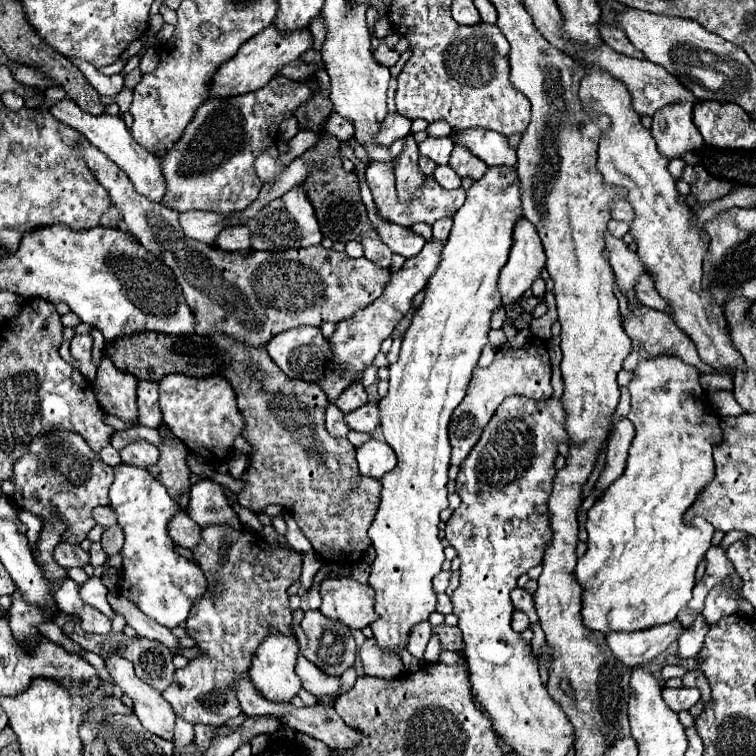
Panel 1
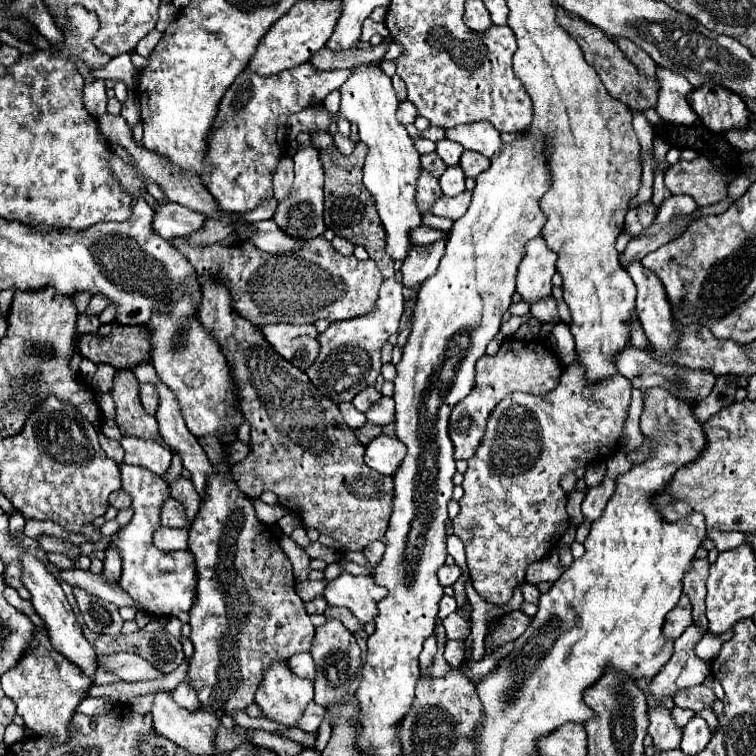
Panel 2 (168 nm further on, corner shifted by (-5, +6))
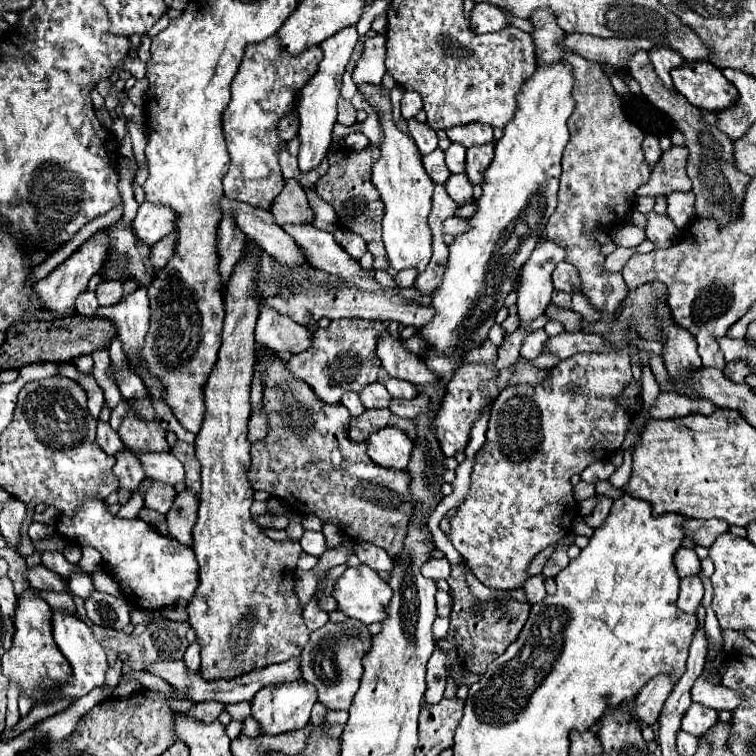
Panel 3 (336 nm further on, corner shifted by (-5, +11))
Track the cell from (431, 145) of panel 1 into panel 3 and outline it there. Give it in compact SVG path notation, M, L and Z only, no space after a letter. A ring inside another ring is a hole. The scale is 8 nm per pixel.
M451 143L445 151L445 161L451 173L463 173L465 171L465 147Z

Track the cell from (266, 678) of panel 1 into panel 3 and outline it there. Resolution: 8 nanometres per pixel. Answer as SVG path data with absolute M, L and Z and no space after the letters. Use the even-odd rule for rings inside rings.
M291 681L291 683L281 683L281 685L267 685L261 691L257 691L253 699L253 717L261 725L261 733L267 735L279 735L285 731L295 731L307 725L311 707L317 701L317 689L315 685L307 681Z

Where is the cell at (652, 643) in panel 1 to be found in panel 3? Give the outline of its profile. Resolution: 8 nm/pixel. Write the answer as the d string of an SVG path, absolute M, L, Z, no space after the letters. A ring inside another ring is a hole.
M697 575L681 579L681 591L679 591L677 607L683 613L695 613L701 599L703 599L703 583L701 583L701 579Z

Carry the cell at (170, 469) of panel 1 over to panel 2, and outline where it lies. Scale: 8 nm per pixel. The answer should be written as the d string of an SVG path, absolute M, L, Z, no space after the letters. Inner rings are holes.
M179 476L177 480L171 482L169 490L171 490L171 496L185 506L185 514L187 514L187 520L191 524L195 514L197 514L197 510L199 510L199 502L201 502L201 496L195 492L193 482L183 478L183 476Z

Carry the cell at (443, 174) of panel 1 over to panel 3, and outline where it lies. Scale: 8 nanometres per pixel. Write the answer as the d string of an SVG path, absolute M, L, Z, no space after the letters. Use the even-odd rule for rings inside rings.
M451 173L451 175L449 175L449 181L445 183L445 187L447 187L449 197L451 197L457 205L463 205L467 199L473 197L473 185L471 185L471 181L467 179L465 173Z

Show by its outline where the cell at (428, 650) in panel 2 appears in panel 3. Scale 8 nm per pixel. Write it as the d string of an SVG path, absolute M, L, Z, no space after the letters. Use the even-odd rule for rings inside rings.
M435 649L429 663L427 663L427 691L425 691L427 703L439 703L443 699L445 679L447 679L445 651Z

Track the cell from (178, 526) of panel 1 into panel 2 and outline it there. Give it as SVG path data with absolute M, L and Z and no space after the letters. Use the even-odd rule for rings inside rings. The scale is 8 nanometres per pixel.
M167 498L161 506L161 524L171 526L171 528L185 528L187 518L185 518L185 508L175 500Z

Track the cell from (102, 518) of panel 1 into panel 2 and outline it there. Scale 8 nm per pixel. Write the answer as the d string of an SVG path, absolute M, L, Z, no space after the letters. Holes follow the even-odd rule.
M123 490L113 492L113 494L109 496L109 504L113 504L117 510L121 510L121 508L129 508L129 506L131 506L131 496L125 494Z

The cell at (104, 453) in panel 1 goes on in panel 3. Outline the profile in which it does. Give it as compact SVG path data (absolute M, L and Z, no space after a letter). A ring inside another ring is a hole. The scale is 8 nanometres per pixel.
M99 421L97 423L97 445L107 453L107 455L117 455L121 447L125 447L119 441L119 435L109 427L109 423Z

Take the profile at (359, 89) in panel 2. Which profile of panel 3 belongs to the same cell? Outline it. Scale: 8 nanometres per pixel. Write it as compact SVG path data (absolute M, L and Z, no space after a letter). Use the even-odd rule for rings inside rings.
M371 83L359 85L359 93L373 107L383 129L383 141L379 145L381 157L373 163L373 173L371 173L371 181L385 203L383 243L389 255L389 263L395 271L407 267L415 267L417 271L423 271L431 259L431 229L427 225L427 215L431 209L433 181L431 177L427 177L423 169L421 153L413 137L409 137L395 125L391 99L389 95L383 95L383 91L385 91L383 85L371 85Z

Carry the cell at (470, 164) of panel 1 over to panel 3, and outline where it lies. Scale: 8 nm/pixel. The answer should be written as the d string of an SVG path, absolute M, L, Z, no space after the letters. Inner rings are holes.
M493 143L467 149L465 173L471 183L483 183L483 171L489 167L491 159L493 159Z

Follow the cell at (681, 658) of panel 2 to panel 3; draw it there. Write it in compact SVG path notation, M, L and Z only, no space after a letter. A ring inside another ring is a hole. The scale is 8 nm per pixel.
M659 673L657 677L649 679L637 695L637 705L633 709L635 717L647 725L653 725L663 709L665 699L673 691L673 685L675 685L675 679L667 673Z

